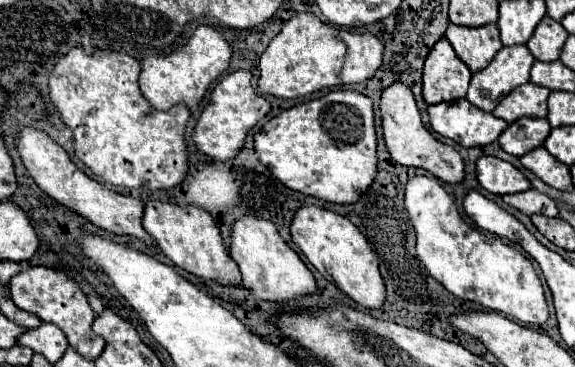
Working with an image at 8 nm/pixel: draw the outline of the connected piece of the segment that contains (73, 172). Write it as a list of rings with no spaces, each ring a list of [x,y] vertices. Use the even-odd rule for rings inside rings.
[[[24,128],[20,132],[16,146],[18,146],[22,162],[24,162],[26,170],[30,172],[30,176],[34,178],[34,182],[50,198],[54,198],[58,204],[76,212],[78,216],[86,218],[88,222],[92,222],[94,226],[98,226],[98,228],[102,228],[110,234],[136,236],[144,244],[156,246],[152,236],[142,228],[142,214],[144,214],[144,202],[142,200],[112,192],[106,186],[102,186],[100,182],[88,178],[80,168],[76,168],[74,162],[70,162],[66,150],[62,146],[58,146],[54,140],[50,140],[50,136],[46,136],[44,132],[38,132],[34,128]]]

